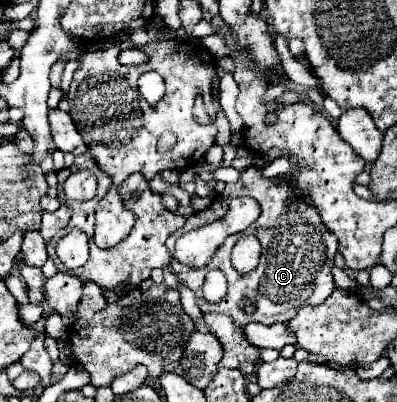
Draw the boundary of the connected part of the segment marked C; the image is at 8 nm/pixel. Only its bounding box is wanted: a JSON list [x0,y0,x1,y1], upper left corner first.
[169,165,337,327]

